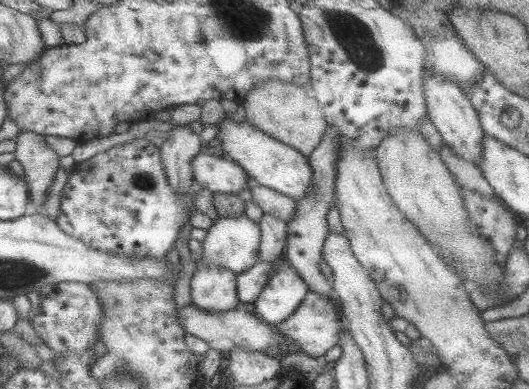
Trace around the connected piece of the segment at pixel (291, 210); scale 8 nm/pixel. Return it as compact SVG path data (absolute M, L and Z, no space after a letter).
M256 183L252 189L253 200L264 213L274 213L284 221L292 221L298 215L298 200L280 190Z

